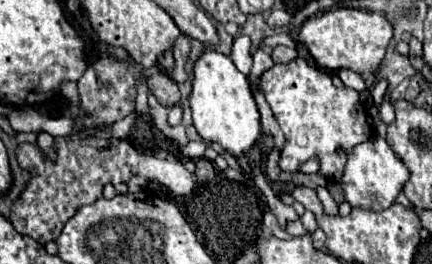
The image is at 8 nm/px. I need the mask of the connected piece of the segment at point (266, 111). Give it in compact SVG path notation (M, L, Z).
M255 90L255 100L257 100L257 110L259 110L259 114L261 114L261 132L263 132L263 134L273 134L273 138L275 138L275 148L281 150L285 138L283 138L283 134L281 134L281 128L279 128L277 120L273 118L271 108L267 106L267 102L265 102L265 98L263 98L263 94L261 94L259 90Z

